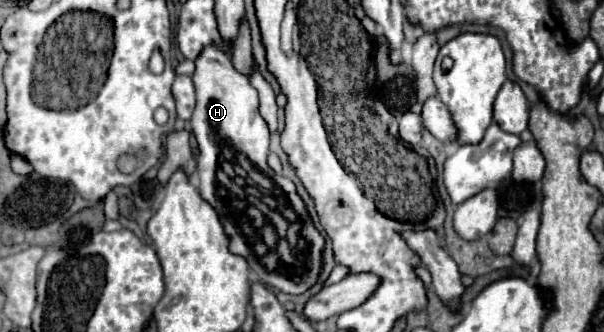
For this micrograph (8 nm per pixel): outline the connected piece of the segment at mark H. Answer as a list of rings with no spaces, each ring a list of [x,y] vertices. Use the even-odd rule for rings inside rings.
[[[209,46],[203,50],[203,54],[195,60],[197,70],[193,74],[193,84],[197,92],[197,104],[191,116],[191,128],[197,138],[197,172],[199,172],[199,194],[205,202],[209,202],[223,228],[229,236],[231,244],[229,250],[237,256],[243,256],[249,264],[249,268],[257,274],[257,278],[285,294],[303,294],[309,288],[313,288],[319,282],[321,270],[323,270],[323,250],[325,250],[325,236],[315,228],[305,202],[297,194],[297,186],[293,180],[287,178],[287,186],[275,186],[273,184],[273,170],[267,164],[269,156],[269,126],[259,114],[259,98],[257,90],[247,82],[247,76],[237,72],[231,64],[231,58],[215,50],[215,46]],[[279,206],[287,210],[295,210],[295,222],[291,218],[283,218],[279,214]]]

